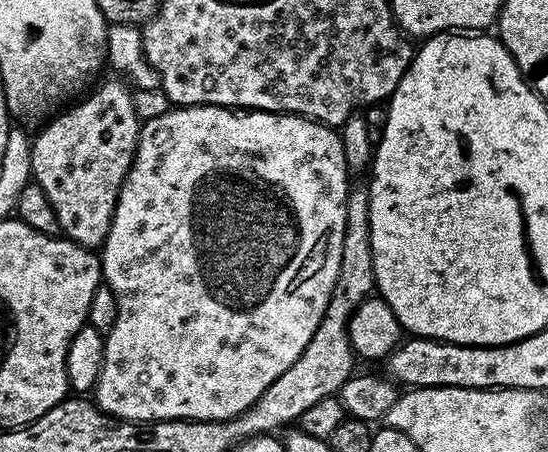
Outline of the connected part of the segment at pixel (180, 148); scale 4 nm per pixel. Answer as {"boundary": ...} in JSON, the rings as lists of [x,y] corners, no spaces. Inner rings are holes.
{"boundary":[[[195,104],[189,108],[183,106],[172,106],[158,117],[145,119],[140,126],[140,137],[136,142],[136,153],[132,159],[132,165],[128,170],[128,177],[124,180],[124,185],[120,187],[120,196],[116,199],[116,209],[112,215],[112,225],[108,231],[108,237],[102,245],[102,280],[113,295],[116,296],[118,304],[118,316],[116,325],[112,331],[107,333],[104,341],[104,361],[100,371],[100,380],[94,389],[94,403],[102,412],[107,412],[109,416],[116,416],[120,420],[134,420],[137,422],[147,422],[149,420],[232,420],[238,414],[242,414],[255,404],[261,394],[306,350],[306,342],[314,338],[314,330],[318,330],[318,322],[322,322],[322,314],[326,314],[326,306],[330,302],[330,294],[334,290],[334,282],[337,281],[338,266],[342,258],[342,238],[345,234],[345,210],[348,203],[348,193],[350,191],[350,173],[346,154],[342,150],[340,133],[335,127],[327,124],[320,124],[316,120],[307,120],[304,116],[289,116],[278,112],[257,112],[255,110],[233,110],[230,108],[219,108],[209,104]]]}

